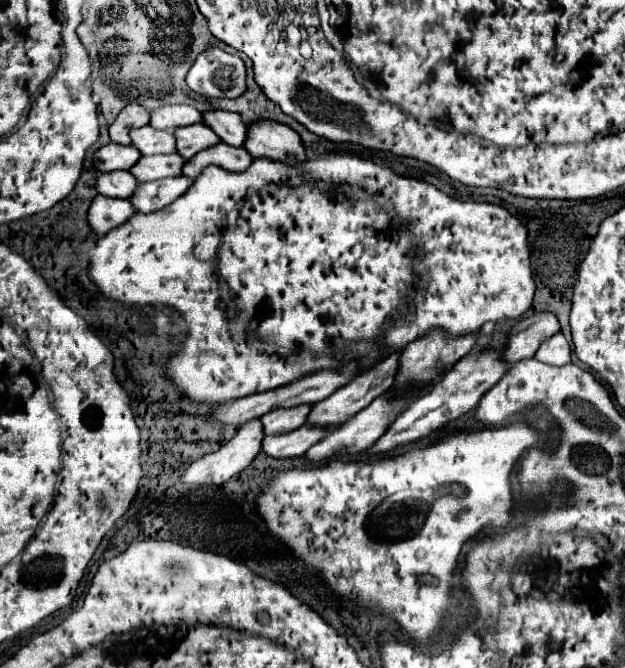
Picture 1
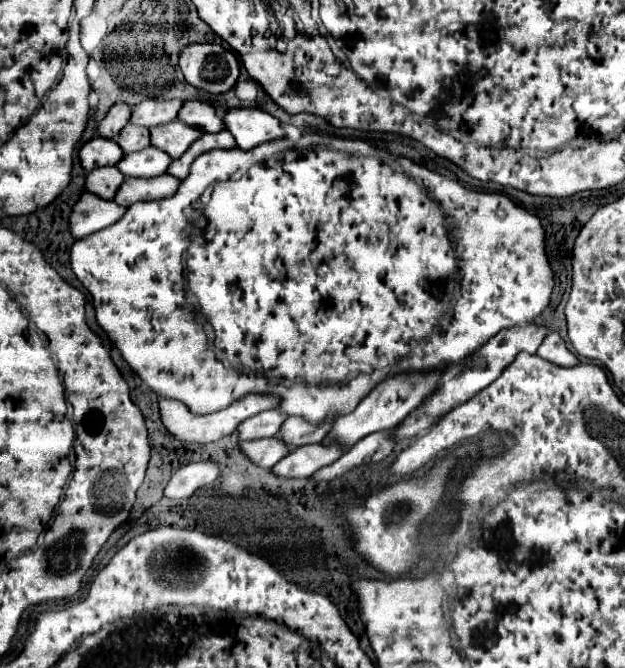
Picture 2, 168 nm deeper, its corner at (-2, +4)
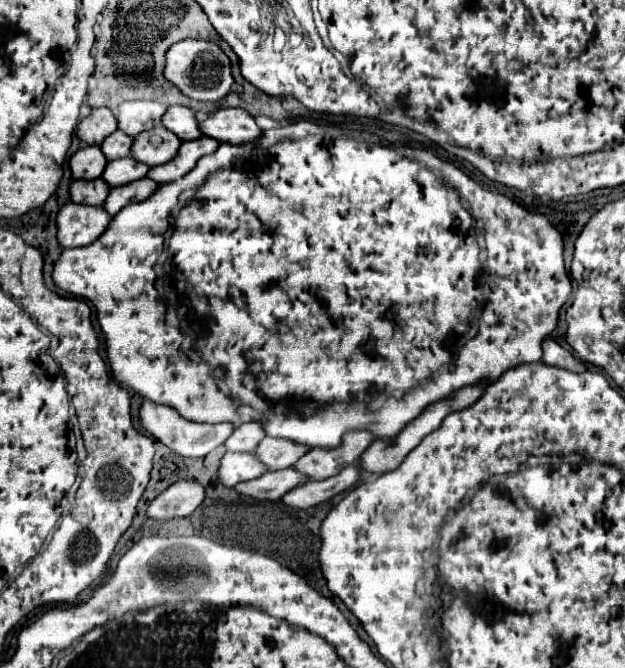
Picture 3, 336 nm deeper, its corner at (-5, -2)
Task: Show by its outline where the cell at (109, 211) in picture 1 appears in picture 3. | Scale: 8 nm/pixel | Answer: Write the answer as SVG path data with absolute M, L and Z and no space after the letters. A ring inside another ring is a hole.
M64 203L56 217L58 243L62 247L82 247L92 243L110 223L110 215L102 207Z

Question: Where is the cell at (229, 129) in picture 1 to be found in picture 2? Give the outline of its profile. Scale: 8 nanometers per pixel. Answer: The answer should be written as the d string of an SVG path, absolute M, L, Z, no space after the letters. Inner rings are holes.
M185 101L177 119L191 127L199 127L205 133L219 133L225 129L223 119L215 113L215 107L207 101Z

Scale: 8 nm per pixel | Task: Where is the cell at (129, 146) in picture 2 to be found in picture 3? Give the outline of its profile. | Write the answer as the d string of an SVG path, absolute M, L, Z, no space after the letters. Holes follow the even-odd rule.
M116 131L110 137L106 137L106 141L102 141L100 149L106 159L120 159L120 157L128 155L130 145L132 145L132 137L128 137L122 131Z

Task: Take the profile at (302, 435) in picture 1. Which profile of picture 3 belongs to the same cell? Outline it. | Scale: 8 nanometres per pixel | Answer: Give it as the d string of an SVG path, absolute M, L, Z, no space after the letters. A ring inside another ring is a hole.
M226 453L218 467L218 481L224 487L234 487L240 481L250 481L266 473L266 467L254 453Z

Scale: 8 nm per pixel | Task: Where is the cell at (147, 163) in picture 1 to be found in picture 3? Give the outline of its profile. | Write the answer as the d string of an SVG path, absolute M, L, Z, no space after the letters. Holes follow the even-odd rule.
M122 157L122 159L108 161L108 163L106 163L106 169L104 169L104 173L102 173L102 179L104 179L110 187L120 187L120 185L126 185L126 183L130 183L130 181L136 181L136 179L146 177L148 169L150 169L148 165L138 163L138 161L132 159L132 157Z

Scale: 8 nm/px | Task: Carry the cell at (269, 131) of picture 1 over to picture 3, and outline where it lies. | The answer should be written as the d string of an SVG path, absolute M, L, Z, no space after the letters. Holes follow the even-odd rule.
M218 109L210 113L202 125L202 135L212 137L220 143L250 143L260 137L260 127L256 125L254 117L246 109Z

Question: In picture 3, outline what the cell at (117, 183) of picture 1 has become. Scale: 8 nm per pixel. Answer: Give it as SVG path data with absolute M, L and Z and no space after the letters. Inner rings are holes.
M102 179L72 181L70 183L70 201L82 203L82 205L102 205L104 199L108 197L108 191L110 191L110 187Z

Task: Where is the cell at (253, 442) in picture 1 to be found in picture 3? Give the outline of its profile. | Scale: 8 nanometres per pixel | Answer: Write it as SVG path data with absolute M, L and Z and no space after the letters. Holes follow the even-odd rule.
M176 481L148 505L146 515L158 521L188 517L202 503L202 499L204 499L204 487L200 483Z

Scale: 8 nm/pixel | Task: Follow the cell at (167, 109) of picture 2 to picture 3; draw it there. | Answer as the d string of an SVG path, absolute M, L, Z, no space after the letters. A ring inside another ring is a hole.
M124 101L120 103L116 113L118 129L134 137L140 131L160 125L164 111L166 111L166 105L160 105L156 101Z

